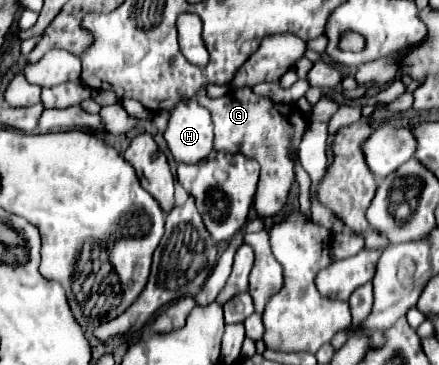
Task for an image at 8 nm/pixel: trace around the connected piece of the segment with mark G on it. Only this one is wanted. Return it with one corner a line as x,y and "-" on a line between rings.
202,87
196,95
197,101
208,111
214,125
214,150
228,153
242,153
260,163
260,181
254,199
254,207
260,217
276,215
286,203
288,189
294,181
294,163
288,159
288,147
298,147
302,131
306,129
306,121
302,119
302,129
296,129
282,109
262,107
262,97
254,95
252,87
232,89
226,97
212,99
206,97
206,89

